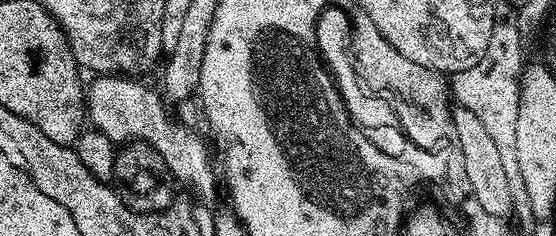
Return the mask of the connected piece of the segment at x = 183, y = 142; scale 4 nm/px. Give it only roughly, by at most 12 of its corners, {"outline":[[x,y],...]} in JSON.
{"outline":[[97,74],[86,119],[150,144],[177,184],[215,197],[207,145],[139,78]]}

